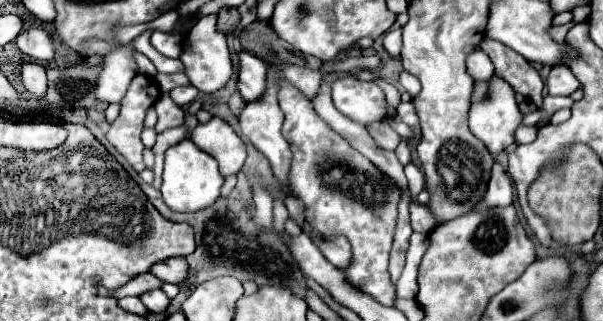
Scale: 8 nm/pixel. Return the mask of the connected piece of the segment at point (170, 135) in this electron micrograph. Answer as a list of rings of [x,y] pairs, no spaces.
[[[185,124],[177,126],[177,128],[169,128],[161,134],[157,134],[157,142],[153,146],[153,152],[155,152],[155,166],[153,166],[153,172],[155,172],[155,180],[153,180],[153,186],[159,188],[161,184],[161,174],[163,174],[163,154],[169,146],[175,146],[177,142],[185,140],[187,138],[187,132],[189,128]]]

